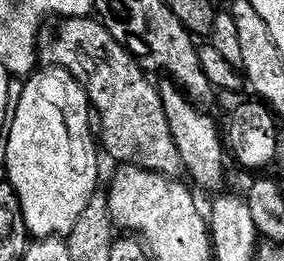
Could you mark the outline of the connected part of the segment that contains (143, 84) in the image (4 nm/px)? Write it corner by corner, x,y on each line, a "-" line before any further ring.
67,18
59,28
59,37
51,44
50,63
63,68
87,91
87,99
95,113
101,116
101,148
118,163
133,168
144,168
162,176
178,177
183,172
181,154
177,154
177,142
173,142
173,133
169,130
169,118
165,118
159,89
150,84
148,73
124,48
115,41
113,34
98,18

